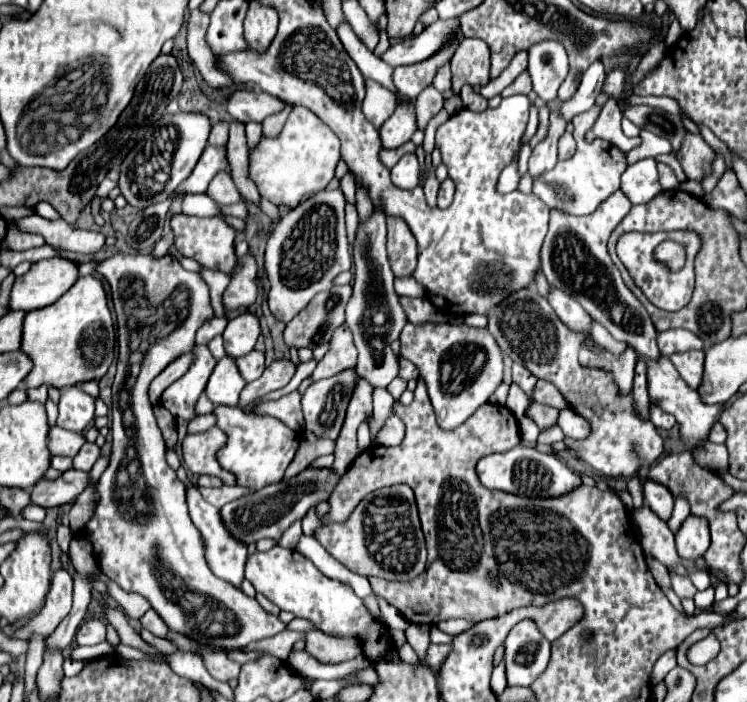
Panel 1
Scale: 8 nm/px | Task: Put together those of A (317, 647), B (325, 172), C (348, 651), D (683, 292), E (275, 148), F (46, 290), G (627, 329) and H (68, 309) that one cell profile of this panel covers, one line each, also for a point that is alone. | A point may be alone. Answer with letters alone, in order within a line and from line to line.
A C
B E
D
F
G
H

